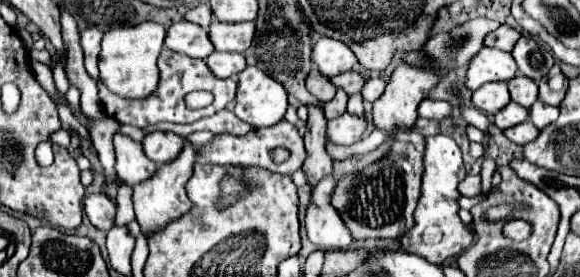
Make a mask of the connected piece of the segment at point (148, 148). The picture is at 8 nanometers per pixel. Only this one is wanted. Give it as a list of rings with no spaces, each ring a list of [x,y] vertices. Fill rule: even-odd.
[[[153,131],[149,133],[145,139],[143,139],[143,151],[145,155],[155,161],[157,165],[163,165],[163,163],[169,163],[173,159],[177,159],[177,155],[181,153],[185,141],[183,137],[167,131]]]

